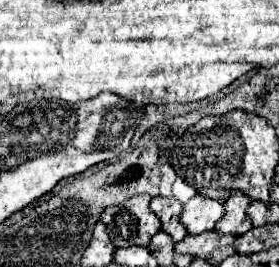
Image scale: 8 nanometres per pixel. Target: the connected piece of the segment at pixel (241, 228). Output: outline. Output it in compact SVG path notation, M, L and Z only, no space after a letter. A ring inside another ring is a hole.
M235 191L235 195L231 195L225 201L225 215L215 223L215 231L231 233L231 235L247 233L253 227L251 219L245 213L249 203L251 203L251 199L247 199L247 195Z

